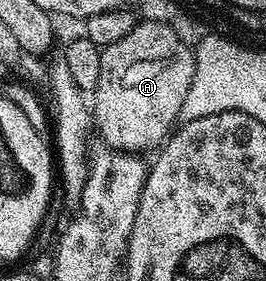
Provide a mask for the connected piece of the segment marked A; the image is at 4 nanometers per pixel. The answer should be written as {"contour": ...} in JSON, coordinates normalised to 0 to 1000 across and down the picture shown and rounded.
{"contour":[[[526,71],[459,142],[387,167],[376,210],[383,249],[368,256],[346,406],[380,498],[406,516],[395,523],[421,541],[508,552],[526,534],[583,537],[650,473],[680,416],[677,388],[729,285],[726,181],[639,96]]]}

